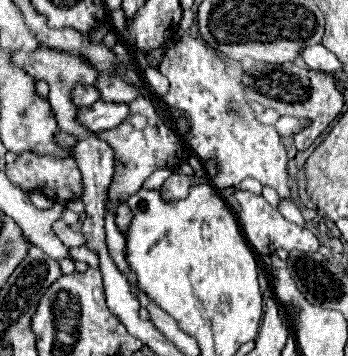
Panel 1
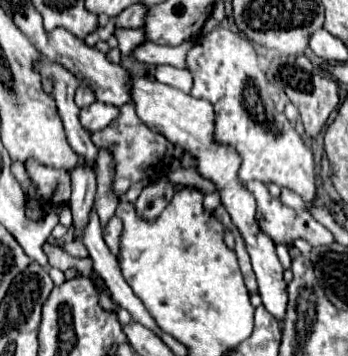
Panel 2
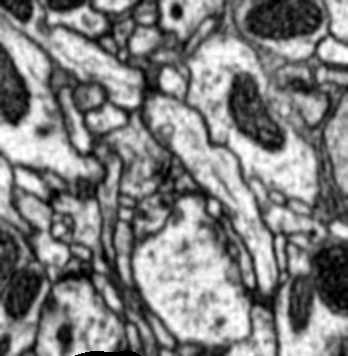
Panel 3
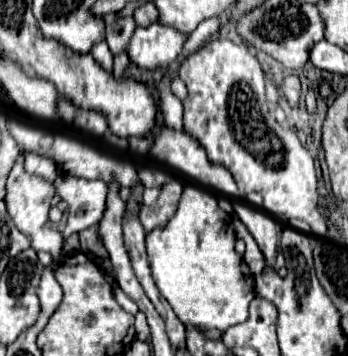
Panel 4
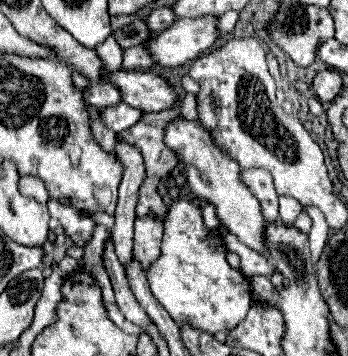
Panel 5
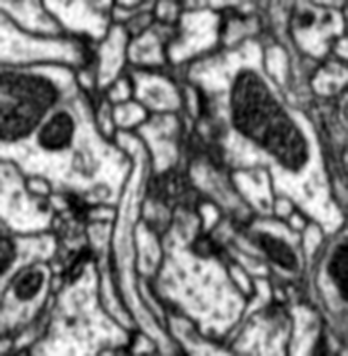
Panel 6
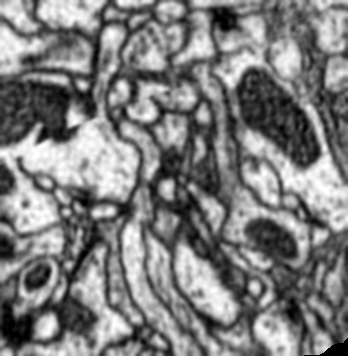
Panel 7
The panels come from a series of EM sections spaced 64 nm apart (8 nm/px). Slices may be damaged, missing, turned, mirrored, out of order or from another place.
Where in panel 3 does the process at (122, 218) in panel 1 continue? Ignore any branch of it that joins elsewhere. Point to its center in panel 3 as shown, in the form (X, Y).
(123, 237)

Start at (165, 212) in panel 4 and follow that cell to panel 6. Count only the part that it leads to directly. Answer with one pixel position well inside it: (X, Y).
(147, 241)

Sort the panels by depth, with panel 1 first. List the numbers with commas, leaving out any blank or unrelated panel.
1, 2, 3, 4, 5, 6, 7

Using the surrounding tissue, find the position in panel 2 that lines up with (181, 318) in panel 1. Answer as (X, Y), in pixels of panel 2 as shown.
(162, 316)

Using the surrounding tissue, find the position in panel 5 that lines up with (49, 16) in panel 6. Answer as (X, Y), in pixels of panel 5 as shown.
(51, 19)

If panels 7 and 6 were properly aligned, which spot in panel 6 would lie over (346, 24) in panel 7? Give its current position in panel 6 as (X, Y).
(339, 28)

